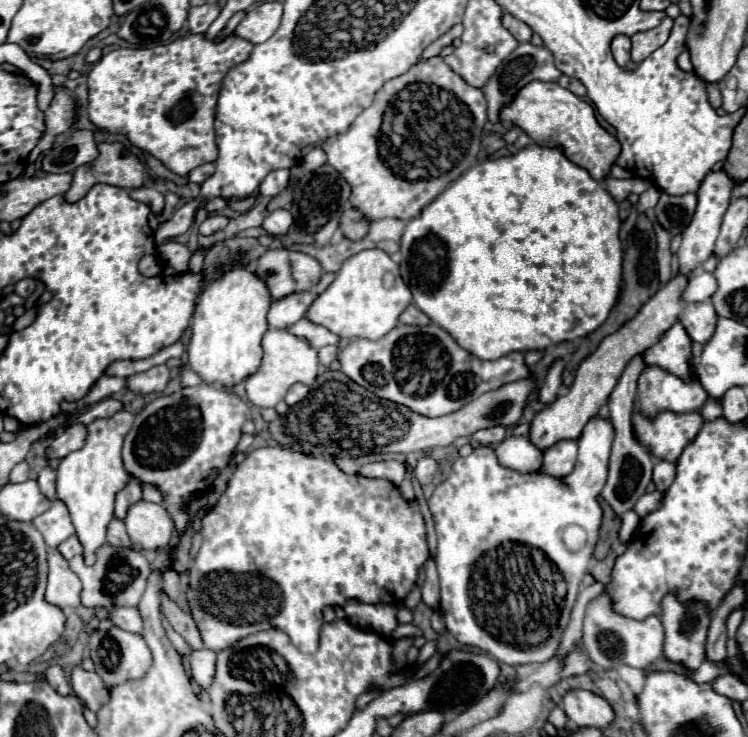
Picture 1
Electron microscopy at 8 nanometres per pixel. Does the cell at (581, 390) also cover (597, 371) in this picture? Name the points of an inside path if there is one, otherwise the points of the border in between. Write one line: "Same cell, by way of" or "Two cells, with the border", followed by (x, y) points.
Same cell, by way of (587, 380)

